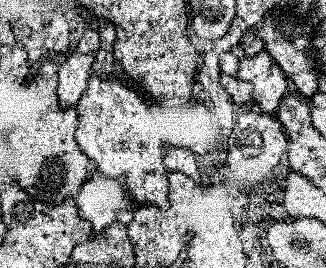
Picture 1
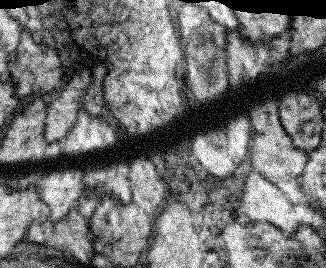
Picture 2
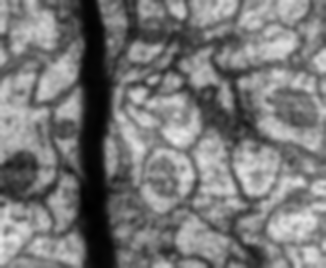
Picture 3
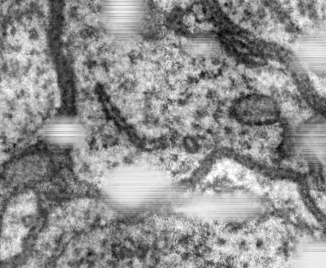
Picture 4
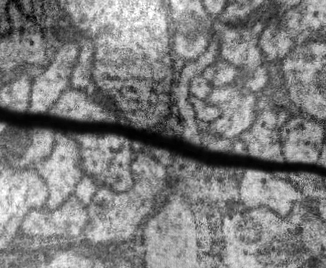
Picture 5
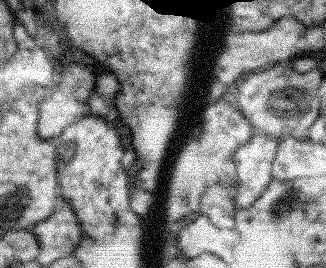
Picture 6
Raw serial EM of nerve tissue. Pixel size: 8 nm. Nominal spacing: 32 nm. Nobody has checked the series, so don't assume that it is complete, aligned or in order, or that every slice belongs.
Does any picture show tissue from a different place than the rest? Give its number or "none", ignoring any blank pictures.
4

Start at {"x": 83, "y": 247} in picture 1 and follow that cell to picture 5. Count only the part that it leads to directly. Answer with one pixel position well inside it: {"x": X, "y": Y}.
{"x": 69, "y": 220}

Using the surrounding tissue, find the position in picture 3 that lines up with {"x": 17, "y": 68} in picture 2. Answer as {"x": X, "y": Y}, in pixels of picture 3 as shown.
{"x": 18, "y": 19}

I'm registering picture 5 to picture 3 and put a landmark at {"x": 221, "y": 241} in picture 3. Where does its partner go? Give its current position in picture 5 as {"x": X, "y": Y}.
{"x": 284, "y": 189}

